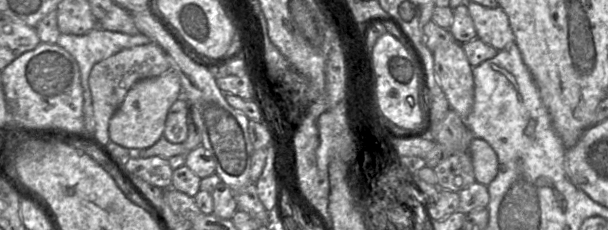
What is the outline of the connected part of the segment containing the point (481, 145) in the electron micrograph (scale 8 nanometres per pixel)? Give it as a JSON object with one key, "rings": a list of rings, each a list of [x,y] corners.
{"rings":[[[475,137],[468,147],[475,180],[489,185],[498,173],[498,158],[493,148],[483,139]]]}

